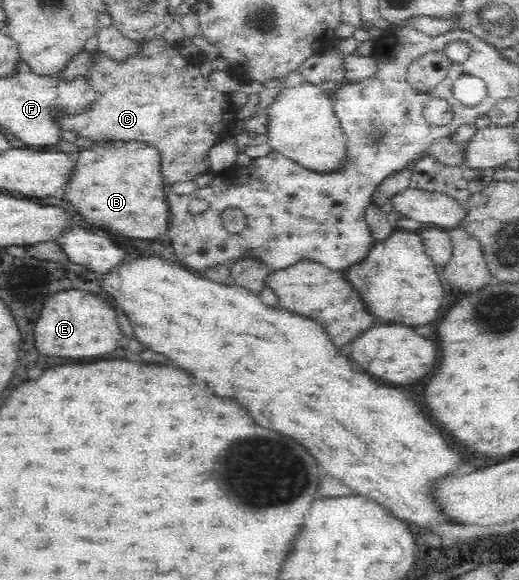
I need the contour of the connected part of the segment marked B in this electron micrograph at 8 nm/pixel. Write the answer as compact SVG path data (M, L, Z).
M134 141L96 143L80 151L72 179L64 187L66 201L72 203L70 210L78 211L86 223L112 235L156 241L169 232L171 205L167 198L168 186L163 180L161 155L156 147Z

